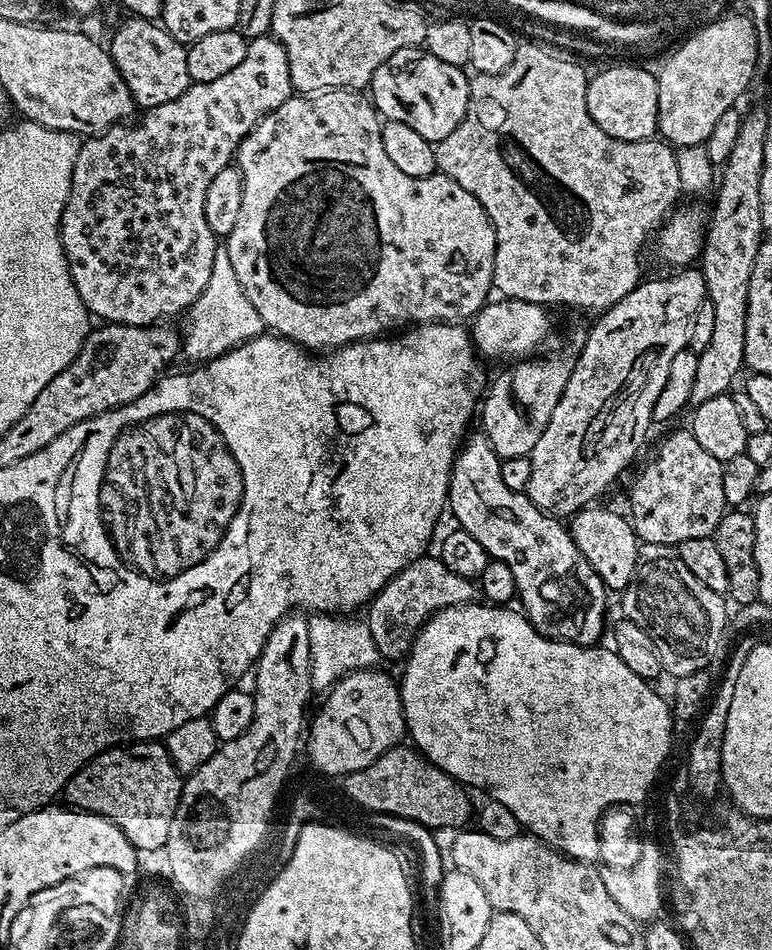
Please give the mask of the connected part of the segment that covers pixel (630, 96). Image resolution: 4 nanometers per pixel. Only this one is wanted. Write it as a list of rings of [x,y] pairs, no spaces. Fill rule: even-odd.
[[[616,64],[613,68],[604,68],[597,76],[588,81],[586,90],[586,106],[590,110],[590,118],[598,122],[601,130],[606,130],[610,138],[622,138],[622,142],[638,142],[650,140],[657,135],[658,126],[658,82],[655,71],[647,72],[636,64]]]

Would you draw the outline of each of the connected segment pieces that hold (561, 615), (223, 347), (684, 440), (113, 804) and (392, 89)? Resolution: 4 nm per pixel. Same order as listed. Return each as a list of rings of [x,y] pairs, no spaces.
[[[476,434],[476,437],[470,440],[461,447],[452,461],[447,506],[450,516],[452,512],[453,518],[457,520],[455,523],[474,534],[474,538],[478,538],[478,542],[486,546],[491,559],[501,560],[506,562],[506,566],[510,566],[516,583],[519,607],[541,634],[549,636],[551,640],[595,645],[599,641],[596,639],[606,632],[604,611],[608,608],[609,589],[605,588],[602,578],[598,578],[594,566],[586,562],[582,550],[578,550],[569,525],[563,519],[549,516],[547,512],[534,506],[525,493],[510,490],[510,486],[502,482],[501,459],[494,454],[483,435]]]
[[[217,247],[214,254],[214,270],[210,270],[210,282],[206,282],[206,290],[187,309],[188,329],[182,332],[183,359],[192,362],[207,362],[223,352],[237,348],[256,336],[265,335],[266,329],[258,310],[250,306],[250,298],[242,290],[242,282],[238,282],[238,274],[234,274],[234,266],[230,263],[227,247]]]
[[[690,430],[672,432],[656,448],[652,461],[641,470],[628,492],[627,515],[637,537],[646,544],[671,544],[686,542],[686,538],[706,538],[716,531],[718,522],[724,517],[726,505],[722,494],[722,461],[702,450],[698,438]]]
[[[137,742],[119,748],[109,748],[98,754],[64,787],[63,799],[81,812],[93,812],[118,826],[122,834],[133,844],[137,853],[157,852],[163,849],[166,838],[170,838],[170,822],[174,822],[174,810],[178,810],[182,774],[172,764],[167,747],[160,742]]]
[[[403,48],[390,54],[390,58],[374,70],[370,99],[384,120],[406,122],[406,126],[418,130],[422,138],[435,142],[446,138],[446,134],[462,122],[468,105],[469,83],[470,76],[464,68],[441,62],[427,48]]]

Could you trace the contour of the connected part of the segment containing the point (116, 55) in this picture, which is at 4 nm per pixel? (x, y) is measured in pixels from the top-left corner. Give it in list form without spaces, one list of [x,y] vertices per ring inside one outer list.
[[[139,18],[128,21],[112,36],[110,43],[112,61],[122,76],[133,101],[147,110],[162,106],[162,102],[174,102],[178,94],[185,92],[192,83],[186,70],[187,47],[178,43],[159,23]]]

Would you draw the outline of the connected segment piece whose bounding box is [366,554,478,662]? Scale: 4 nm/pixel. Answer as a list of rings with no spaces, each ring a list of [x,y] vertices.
[[[435,555],[420,556],[410,566],[402,569],[397,576],[390,578],[386,586],[366,605],[366,623],[374,637],[374,646],[378,646],[381,657],[386,661],[403,661],[412,650],[412,644],[420,628],[435,612],[443,608],[453,608],[459,604],[471,604],[477,599],[478,584],[476,580],[462,578],[446,566]]]

